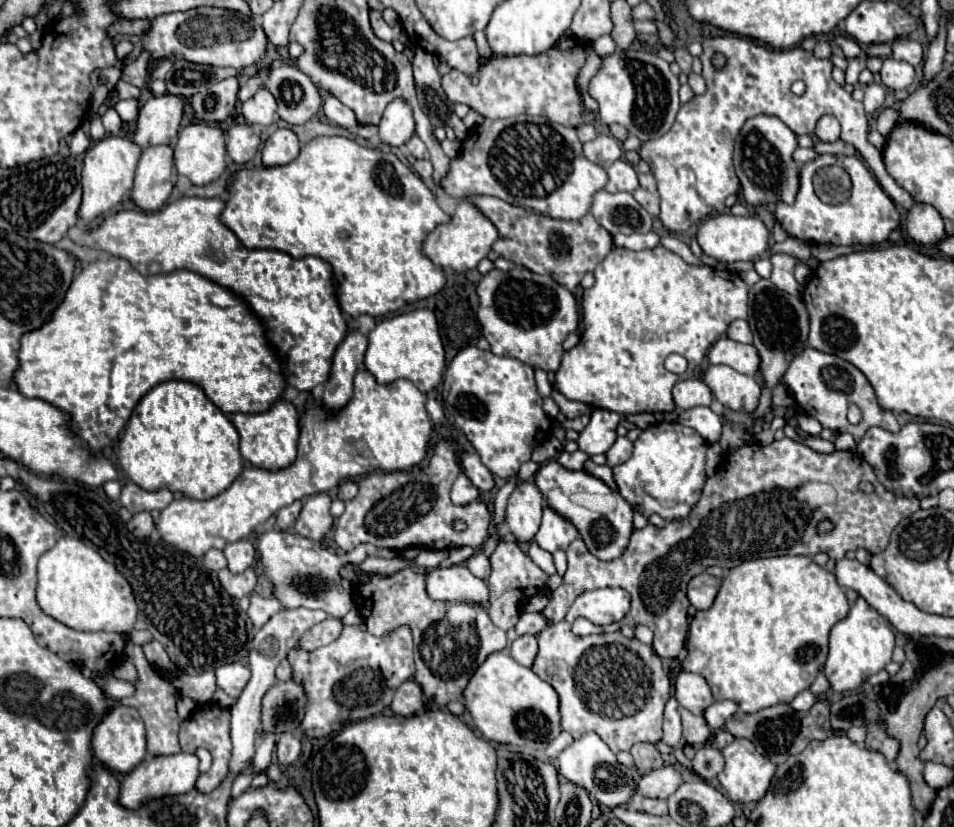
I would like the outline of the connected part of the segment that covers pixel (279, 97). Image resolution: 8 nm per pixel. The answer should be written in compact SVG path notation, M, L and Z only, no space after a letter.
M280 66L268 72L262 88L270 90L278 102L278 116L288 124L304 124L322 108L322 96L312 80L296 66Z

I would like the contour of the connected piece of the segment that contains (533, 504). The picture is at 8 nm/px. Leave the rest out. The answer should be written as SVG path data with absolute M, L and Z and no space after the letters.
M534 482L518 484L516 490L510 494L506 508L506 524L514 534L516 542L526 544L534 540L540 528L542 506L542 494Z

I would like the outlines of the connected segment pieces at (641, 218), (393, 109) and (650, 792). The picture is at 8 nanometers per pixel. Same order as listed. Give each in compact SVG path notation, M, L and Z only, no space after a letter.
M600 190L594 196L590 212L612 236L618 232L646 234L652 230L652 216L628 192L610 194Z
M394 100L382 114L378 124L380 140L388 146L404 146L406 140L414 134L414 118L412 110L404 100Z
M664 766L660 770L646 772L640 776L636 792L640 792L646 798L662 798L666 800L678 790L678 784L682 784L682 774L674 766Z

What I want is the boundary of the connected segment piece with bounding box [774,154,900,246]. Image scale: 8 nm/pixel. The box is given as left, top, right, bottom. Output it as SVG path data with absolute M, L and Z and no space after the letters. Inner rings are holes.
M818 154L812 162L800 166L800 190L794 204L776 204L776 220L784 226L784 230L800 240L814 244L832 244L832 246L848 246L848 244L882 244L888 240L888 234L898 226L900 214L890 200L890 196L882 190L874 174L864 166L858 156L836 156L836 154ZM836 164L848 172L852 178L852 198L844 204L824 204L812 188L814 170L820 166Z

